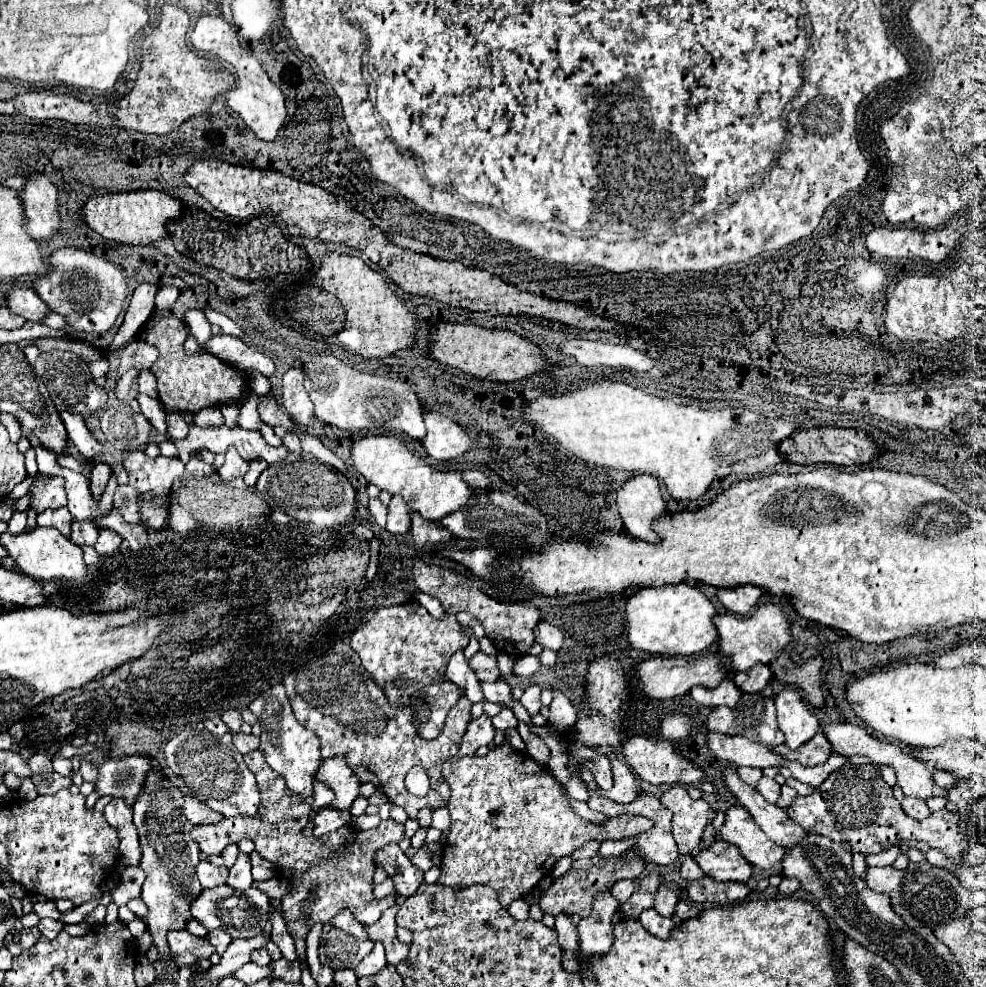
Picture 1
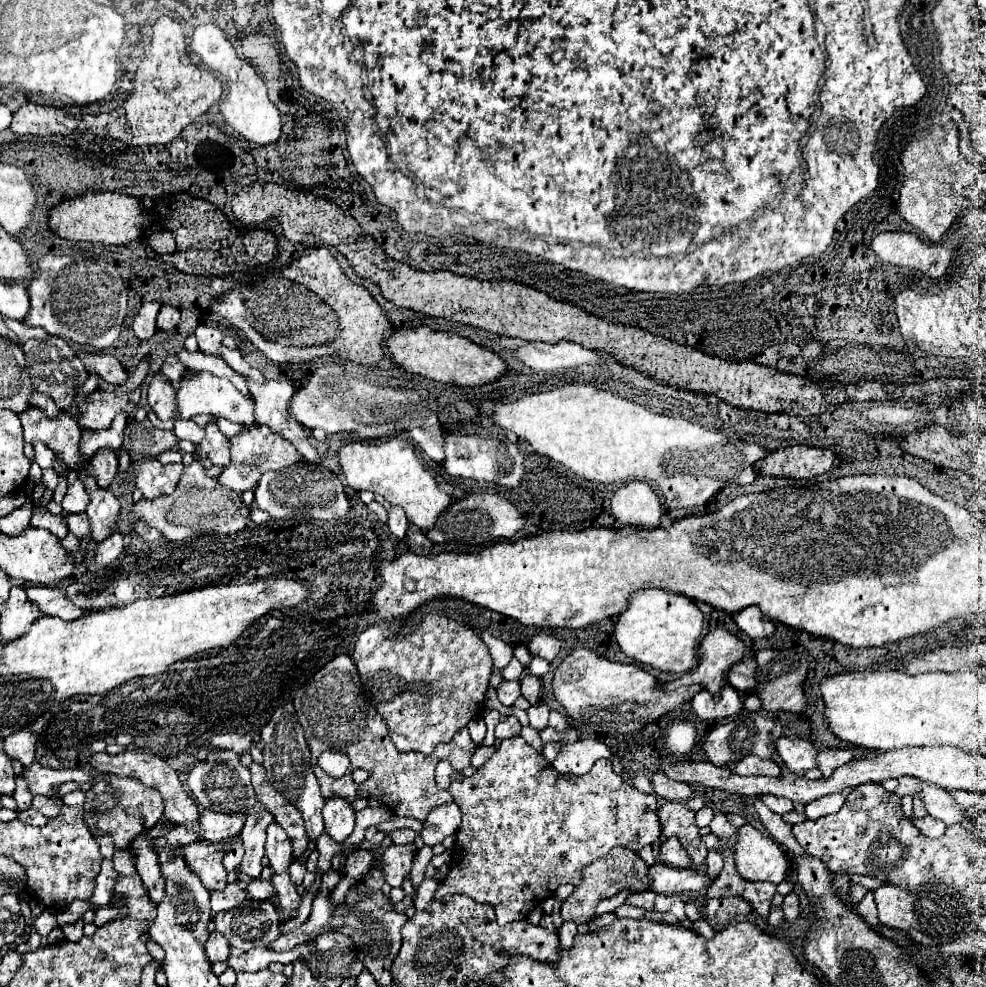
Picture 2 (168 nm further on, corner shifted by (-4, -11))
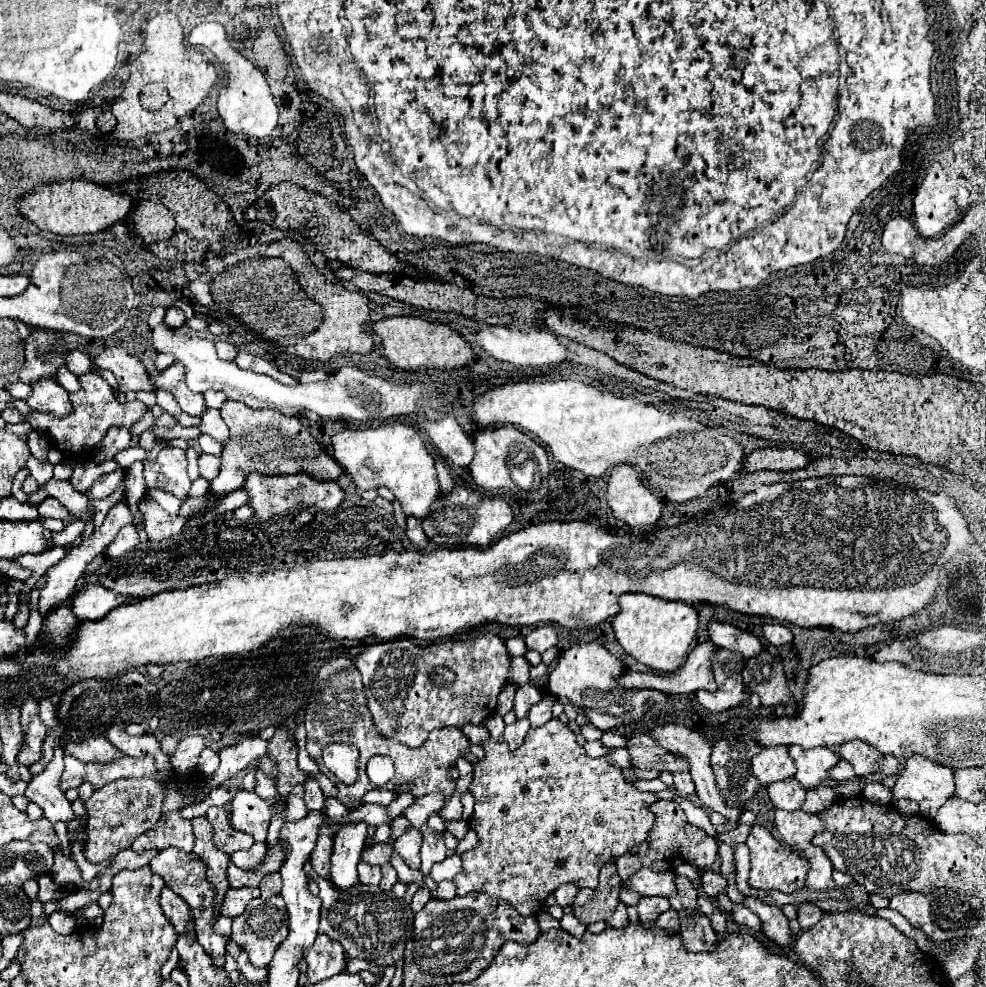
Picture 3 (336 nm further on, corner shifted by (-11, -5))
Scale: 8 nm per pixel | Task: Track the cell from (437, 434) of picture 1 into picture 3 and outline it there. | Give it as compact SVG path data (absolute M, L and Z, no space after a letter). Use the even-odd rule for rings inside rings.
M512 426L488 428L486 432L476 434L476 456L470 464L470 474L474 482L486 490L512 490L514 494L528 490L528 496L534 500L544 500L548 496L548 478L550 478L550 460L546 450L536 444L532 438L522 434Z

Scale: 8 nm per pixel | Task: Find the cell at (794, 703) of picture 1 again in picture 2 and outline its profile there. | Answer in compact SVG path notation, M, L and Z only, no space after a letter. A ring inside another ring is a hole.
M793 736L793 738L777 740L777 752L783 758L783 762L789 766L791 772L801 772L801 770L817 768L817 762L815 762L817 750L803 736Z

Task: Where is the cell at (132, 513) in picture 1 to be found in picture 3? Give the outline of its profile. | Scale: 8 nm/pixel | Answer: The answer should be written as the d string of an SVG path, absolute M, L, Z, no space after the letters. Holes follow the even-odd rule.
M144 496L138 502L142 514L144 514L144 522L146 522L146 532L148 538L152 542L160 542L160 540L168 540L176 534L182 532L186 520L180 516L170 516L166 510L160 508L158 502L154 502L150 496Z

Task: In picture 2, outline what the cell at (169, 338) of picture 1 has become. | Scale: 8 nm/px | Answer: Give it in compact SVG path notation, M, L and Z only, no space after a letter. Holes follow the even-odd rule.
M167 354L165 360L163 360L163 364L161 364L161 374L173 384L175 390L179 390L181 380L183 380L187 374L191 374L191 372L193 372L193 370L189 370L185 364L181 364L175 354Z

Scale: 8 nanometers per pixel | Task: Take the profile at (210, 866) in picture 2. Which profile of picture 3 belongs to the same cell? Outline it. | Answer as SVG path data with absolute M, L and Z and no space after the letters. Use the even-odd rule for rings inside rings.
M166 848L160 850L152 860L150 860L150 870L152 874L158 874L168 888L172 888L192 910L194 922L196 922L196 938L200 942L200 946L204 946L204 950L208 952L208 956L212 958L212 966L216 966L216 970L224 968L224 956L226 956L226 942L228 938L216 934L212 930L212 898L214 898L214 888L210 886L210 882L206 880L206 866L200 862L200 858L196 858L196 854L182 854L176 848Z

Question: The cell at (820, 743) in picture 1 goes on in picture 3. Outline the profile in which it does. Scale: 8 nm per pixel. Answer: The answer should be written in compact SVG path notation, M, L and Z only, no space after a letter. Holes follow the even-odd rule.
M862 740L844 742L840 746L838 754L840 754L842 760L846 760L854 766L854 772L858 776L866 776L866 774L876 772L880 762L882 762L882 754L878 750L874 750L872 746L868 746L866 742L862 742Z

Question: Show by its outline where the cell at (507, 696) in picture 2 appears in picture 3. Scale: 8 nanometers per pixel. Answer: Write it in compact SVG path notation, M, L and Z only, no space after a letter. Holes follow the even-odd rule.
M524 684L518 688L516 692L516 700L514 700L514 712L516 712L516 720L520 718L526 718L530 708L534 704L538 704L542 700L542 694L540 690L534 686L534 684Z

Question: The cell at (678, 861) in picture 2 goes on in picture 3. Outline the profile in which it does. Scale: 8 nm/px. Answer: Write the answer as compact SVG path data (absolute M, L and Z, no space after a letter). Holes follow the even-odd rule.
M702 872L702 890L716 900L718 894L724 894L726 892L726 886L728 886L728 880L722 876L722 874L712 874L712 872Z

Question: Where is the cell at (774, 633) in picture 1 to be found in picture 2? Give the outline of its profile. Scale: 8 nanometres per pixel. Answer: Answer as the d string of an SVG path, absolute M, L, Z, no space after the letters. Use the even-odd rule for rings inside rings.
M715 628L701 642L697 668L673 682L667 682L665 688L675 690L679 686L703 684L713 696L717 696L717 692L729 684L729 676L725 676L725 672L729 672L729 664L735 664L741 656L755 656L751 644L735 634L729 634L725 628Z

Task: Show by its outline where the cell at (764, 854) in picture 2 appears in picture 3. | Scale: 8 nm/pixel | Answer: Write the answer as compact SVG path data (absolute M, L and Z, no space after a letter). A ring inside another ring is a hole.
M756 824L752 828L752 832L748 834L748 840L746 840L748 848L750 848L750 880L748 884L756 890L766 890L766 892L772 892L772 890L780 890L784 894L792 894L796 890L800 890L806 882L806 874L808 874L808 860L798 856L796 852L792 852L790 848L782 846L764 826Z

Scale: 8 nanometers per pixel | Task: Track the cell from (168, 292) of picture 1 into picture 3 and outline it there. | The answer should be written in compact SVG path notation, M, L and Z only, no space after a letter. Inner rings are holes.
M174 306L166 310L166 318L164 318L164 324L166 324L166 326L170 326L170 328L176 330L176 328L180 328L184 322L186 322L186 316L184 316L182 310L178 310L178 308L174 308Z

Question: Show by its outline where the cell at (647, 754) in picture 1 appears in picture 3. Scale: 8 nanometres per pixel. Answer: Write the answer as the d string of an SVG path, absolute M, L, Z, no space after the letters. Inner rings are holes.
M676 772L674 774L674 786L682 796L692 796L694 794L694 782L688 772Z

